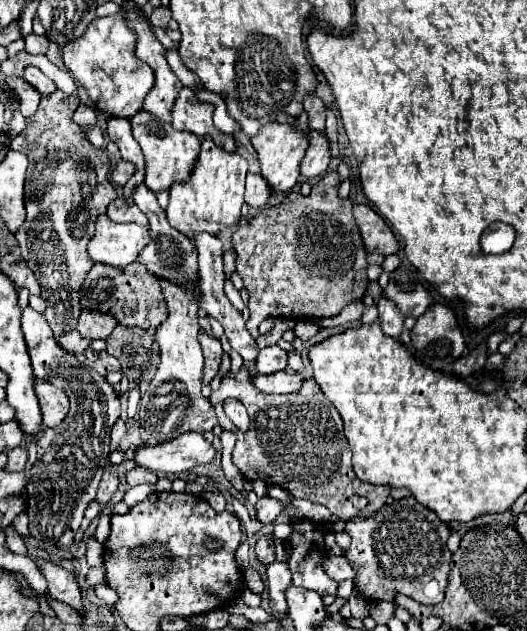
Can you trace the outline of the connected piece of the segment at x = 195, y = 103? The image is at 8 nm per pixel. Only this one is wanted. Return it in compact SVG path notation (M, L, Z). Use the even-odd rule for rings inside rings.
M183 88L173 108L173 128L191 132L197 138L211 136L213 142L221 146L223 150L235 152L237 146L235 146L233 136L227 136L225 132L213 126L213 110L215 110L213 104L199 102L191 88Z

